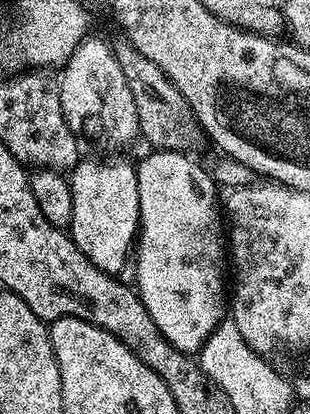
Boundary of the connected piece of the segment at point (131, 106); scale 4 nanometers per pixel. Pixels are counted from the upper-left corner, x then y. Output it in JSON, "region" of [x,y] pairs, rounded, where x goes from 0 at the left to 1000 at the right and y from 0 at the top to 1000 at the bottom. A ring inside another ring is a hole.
{"region":[[[277,89],[271,101],[255,104],[194,171],[203,280],[235,324],[277,324],[294,341],[342,353],[352,360],[342,365],[390,367],[400,353],[445,341],[452,326],[435,244],[410,208],[406,186],[397,184],[397,169],[384,164],[384,150],[361,130],[355,104],[342,94],[300,89]]]}

